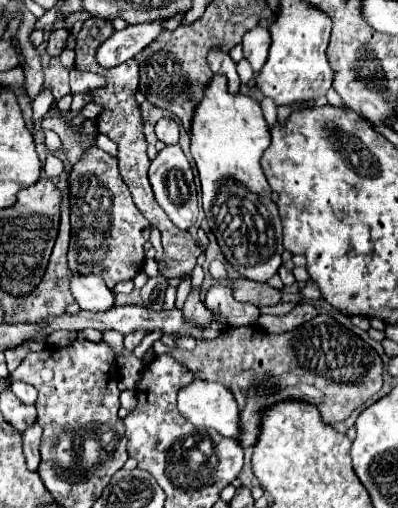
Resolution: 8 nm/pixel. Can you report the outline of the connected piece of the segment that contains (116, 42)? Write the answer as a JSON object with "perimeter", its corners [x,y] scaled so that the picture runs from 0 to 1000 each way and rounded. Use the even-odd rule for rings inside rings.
{"perimeter":[[[402,33],[377,45],[342,45],[307,61],[286,61],[271,73],[271,81],[261,81],[246,93],[241,100],[246,124],[256,132],[286,132],[322,120],[327,112],[342,112],[352,100],[362,100],[362,93],[372,93],[412,61],[417,41],[422,37]]]}

